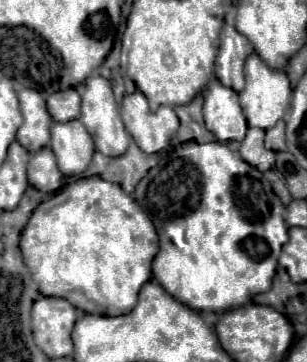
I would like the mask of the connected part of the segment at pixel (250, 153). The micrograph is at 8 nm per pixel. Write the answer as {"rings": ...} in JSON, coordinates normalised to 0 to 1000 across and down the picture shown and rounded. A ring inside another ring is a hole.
{"rings":[[[811,351],[805,356],[805,378],[792,384],[792,395],[779,406],[785,434],[805,450],[818,450],[824,461],[837,461],[844,472],[870,472],[870,467],[883,467],[896,456],[896,417],[863,412],[857,384],[863,384],[863,362],[857,356]]]}

